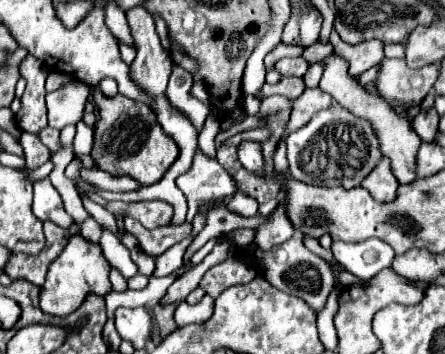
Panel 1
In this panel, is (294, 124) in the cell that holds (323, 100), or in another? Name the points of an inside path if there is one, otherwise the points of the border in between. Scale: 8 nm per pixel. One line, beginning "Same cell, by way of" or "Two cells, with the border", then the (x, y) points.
Same cell, by way of (308, 113)

